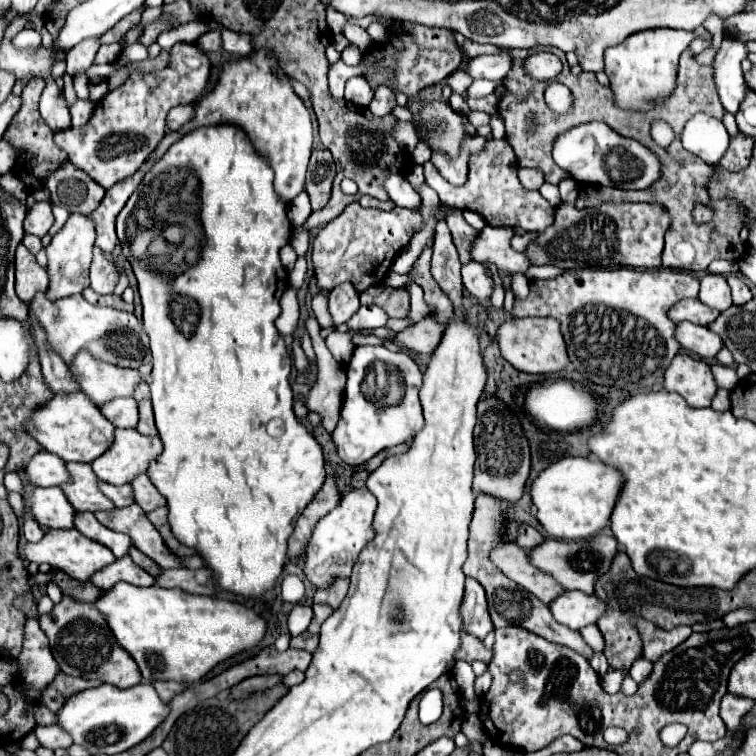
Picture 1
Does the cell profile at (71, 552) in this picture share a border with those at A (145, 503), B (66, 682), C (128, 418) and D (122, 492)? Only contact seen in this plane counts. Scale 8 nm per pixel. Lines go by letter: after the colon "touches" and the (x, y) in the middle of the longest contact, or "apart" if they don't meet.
A: apart
B: apart
C: apart
D: apart

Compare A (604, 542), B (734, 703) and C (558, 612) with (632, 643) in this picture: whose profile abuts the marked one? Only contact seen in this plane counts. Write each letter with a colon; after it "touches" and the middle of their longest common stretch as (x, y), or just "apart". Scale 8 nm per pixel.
A: touches (603, 573)
B: apart
C: touches (605, 606)

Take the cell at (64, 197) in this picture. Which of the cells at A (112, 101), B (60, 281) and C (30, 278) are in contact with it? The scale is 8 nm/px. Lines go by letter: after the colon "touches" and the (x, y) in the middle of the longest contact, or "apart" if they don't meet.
A: touches (87, 174)
B: touches (79, 213)
C: apart

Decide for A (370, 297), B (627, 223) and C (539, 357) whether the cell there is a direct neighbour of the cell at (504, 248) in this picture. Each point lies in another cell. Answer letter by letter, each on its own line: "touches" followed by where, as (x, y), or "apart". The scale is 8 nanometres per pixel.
A: apart
B: touches (527, 257)
C: apart

